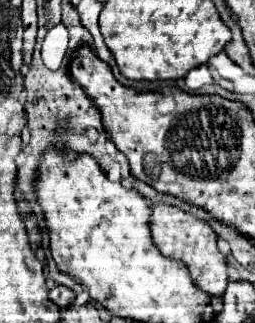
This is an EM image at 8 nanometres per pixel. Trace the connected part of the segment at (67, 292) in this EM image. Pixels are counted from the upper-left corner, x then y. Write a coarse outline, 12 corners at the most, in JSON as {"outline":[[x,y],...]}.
{"outline":[[55,285],[49,291],[59,307],[73,303],[75,293],[69,287]]}

